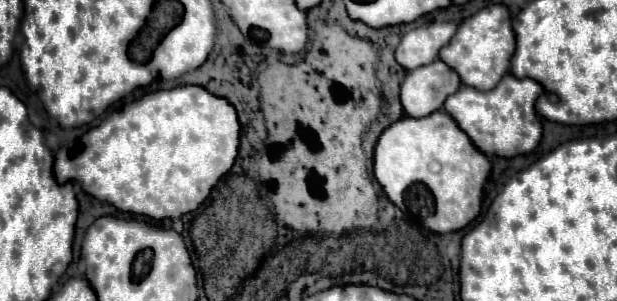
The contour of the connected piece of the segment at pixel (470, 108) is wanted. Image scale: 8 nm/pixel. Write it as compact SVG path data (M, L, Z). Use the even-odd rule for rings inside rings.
M507 74L493 90L479 92L469 86L461 86L449 100L445 100L443 110L459 124L459 128L471 138L473 146L487 156L513 158L515 154L529 154L541 140L541 120L535 114L535 100L543 88L529 78L515 78Z

